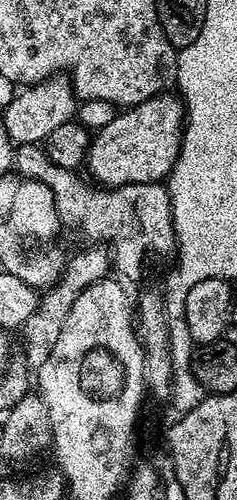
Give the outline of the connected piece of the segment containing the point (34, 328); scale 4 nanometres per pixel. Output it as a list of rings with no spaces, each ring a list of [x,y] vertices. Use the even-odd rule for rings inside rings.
[[[87,245],[84,251],[79,251],[72,259],[66,260],[63,276],[52,287],[42,292],[39,307],[33,313],[33,317],[29,317],[29,321],[25,321],[22,325],[24,355],[22,358],[28,368],[38,369],[41,365],[45,365],[49,353],[53,353],[53,345],[61,333],[61,325],[65,325],[65,317],[69,317],[69,309],[73,309],[77,297],[81,297],[81,293],[85,293],[89,285],[108,278],[111,270],[111,256],[103,245]]]

